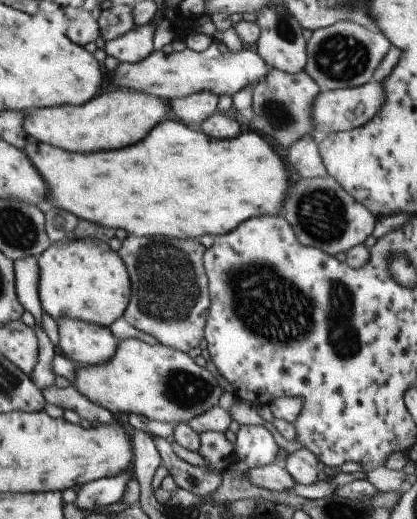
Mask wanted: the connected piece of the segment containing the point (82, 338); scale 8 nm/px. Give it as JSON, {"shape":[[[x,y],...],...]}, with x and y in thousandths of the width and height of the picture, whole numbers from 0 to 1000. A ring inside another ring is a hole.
{"shape":[[[153,611],[134,615],[134,628],[134,672],[180,703],[245,701],[276,676],[281,653],[261,632]]]}

